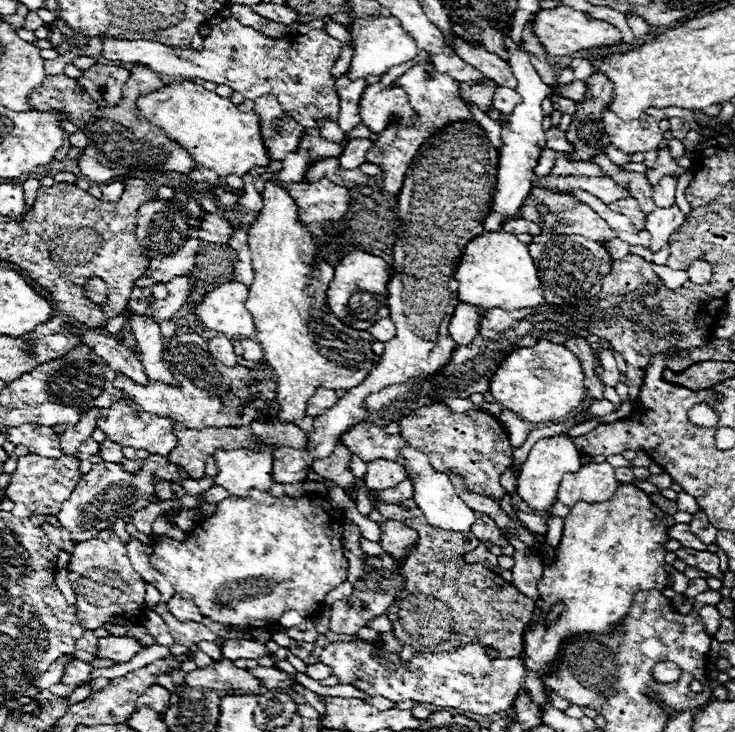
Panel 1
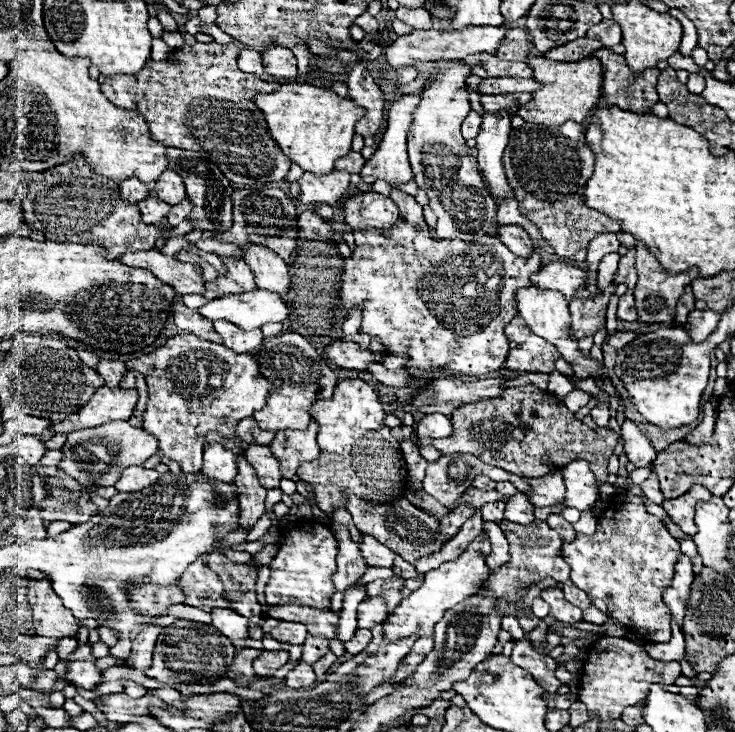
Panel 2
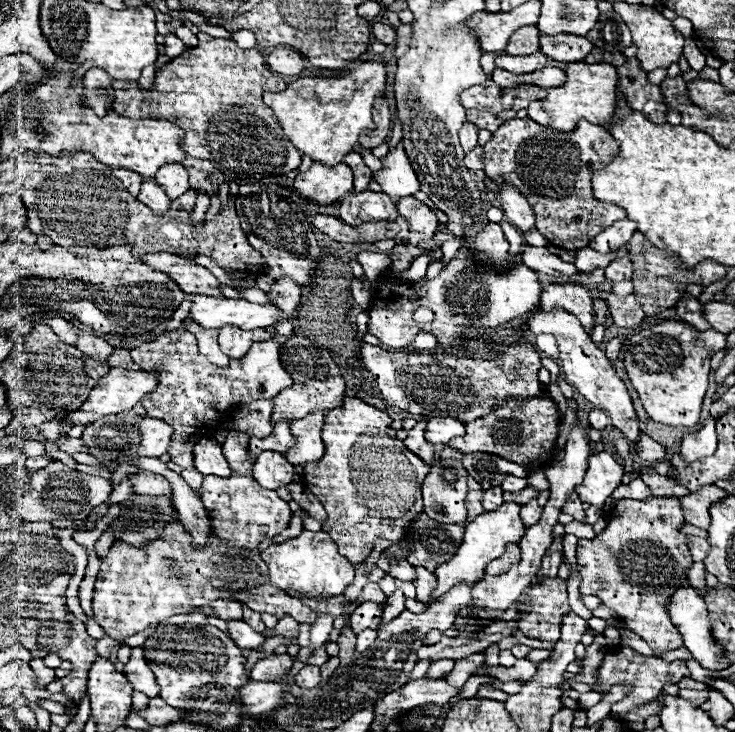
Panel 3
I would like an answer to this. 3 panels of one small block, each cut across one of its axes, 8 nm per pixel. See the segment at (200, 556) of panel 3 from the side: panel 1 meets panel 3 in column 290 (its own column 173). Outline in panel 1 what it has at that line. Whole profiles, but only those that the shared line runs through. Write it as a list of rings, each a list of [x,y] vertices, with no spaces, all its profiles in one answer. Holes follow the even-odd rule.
[[[172,596],[170,602],[168,602],[168,612],[180,620],[180,622],[186,622],[186,620],[194,620],[194,622],[202,622],[202,614],[198,610],[198,606],[194,604],[194,600],[184,600],[180,596]]]

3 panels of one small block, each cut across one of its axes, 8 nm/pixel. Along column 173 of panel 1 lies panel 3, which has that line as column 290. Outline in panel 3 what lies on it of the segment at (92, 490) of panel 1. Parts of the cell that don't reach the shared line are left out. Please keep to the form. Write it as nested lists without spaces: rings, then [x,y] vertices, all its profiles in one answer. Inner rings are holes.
[[[264,450],[256,462],[254,462],[254,480],[268,490],[278,490],[280,486],[286,486],[292,482],[294,466],[286,460],[284,454],[276,454],[270,450]]]

